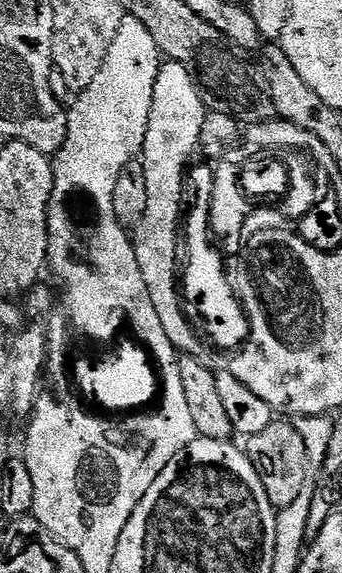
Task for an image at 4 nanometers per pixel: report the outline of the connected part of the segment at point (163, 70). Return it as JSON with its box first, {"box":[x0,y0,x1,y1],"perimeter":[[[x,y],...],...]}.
{"box":[133,62,223,373],"perimeter":[[[164,62],[157,73],[157,85],[153,89],[149,129],[145,133],[141,156],[149,188],[149,205],[145,209],[145,217],[134,228],[133,242],[145,289],[149,289],[154,315],[161,317],[165,337],[169,337],[180,356],[194,355],[197,361],[201,361],[201,365],[205,365],[205,369],[218,373],[223,370],[221,357],[214,348],[204,345],[200,334],[198,337],[195,333],[196,328],[192,322],[184,322],[180,317],[179,307],[175,304],[175,283],[171,283],[171,263],[175,259],[179,240],[176,210],[177,205],[183,203],[183,176],[185,168],[192,162],[191,154],[196,154],[199,146],[204,114],[203,98],[199,95],[195,78],[179,63]]]}

